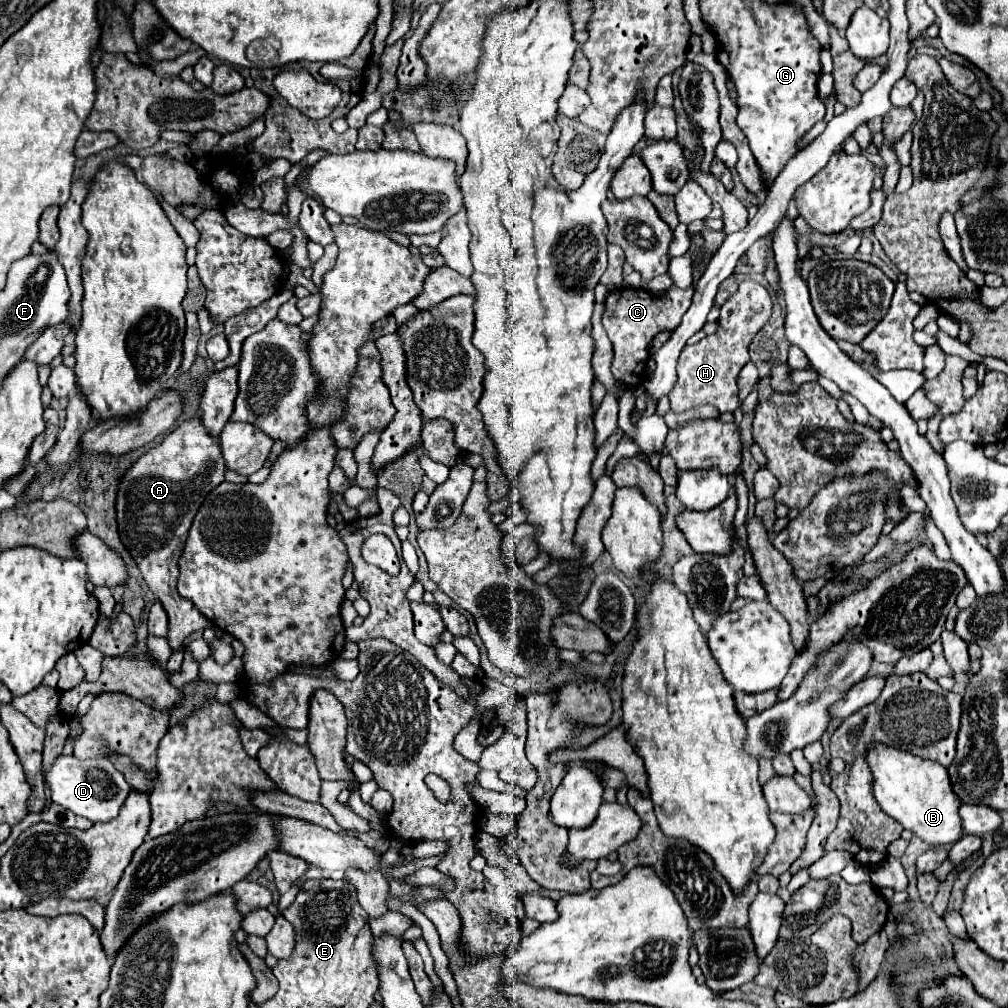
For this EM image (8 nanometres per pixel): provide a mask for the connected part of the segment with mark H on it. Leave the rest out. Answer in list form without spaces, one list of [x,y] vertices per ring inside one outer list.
[[[746,280],[738,286],[738,292],[720,306],[718,330],[694,346],[682,348],[678,358],[678,380],[668,394],[672,412],[684,412],[702,404],[710,404],[718,408],[718,412],[734,412],[740,406],[736,378],[750,360],[748,346],[760,328],[768,322],[770,312],[772,300],[762,284]]]

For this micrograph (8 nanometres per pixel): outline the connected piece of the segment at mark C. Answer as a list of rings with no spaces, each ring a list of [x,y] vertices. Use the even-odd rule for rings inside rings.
[[[672,286],[668,290],[666,298],[658,298],[648,290],[642,288],[620,288],[612,290],[606,296],[606,308],[602,316],[602,324],[608,332],[608,338],[614,346],[614,360],[612,360],[612,374],[618,382],[626,386],[636,386],[644,378],[646,362],[648,362],[648,344],[650,340],[662,332],[662,330],[674,330],[686,310],[692,304],[692,294],[694,288],[690,286],[688,290],[680,290]]]

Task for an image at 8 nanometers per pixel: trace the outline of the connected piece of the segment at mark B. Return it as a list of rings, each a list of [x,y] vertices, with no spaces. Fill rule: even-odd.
[[[872,744],[866,758],[874,774],[874,798],[888,816],[930,846],[952,846],[962,838],[964,830],[958,814],[962,802],[956,798],[947,769],[942,764],[916,758],[884,744]]]

